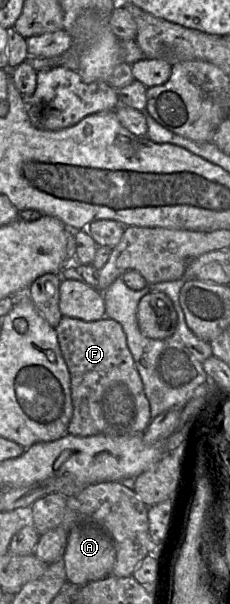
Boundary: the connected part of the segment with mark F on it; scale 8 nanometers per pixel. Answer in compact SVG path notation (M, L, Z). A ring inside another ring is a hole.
M62 316L54 329L70 373L73 415L68 434L142 435L152 419L150 406L122 326L107 317L87 322Z

